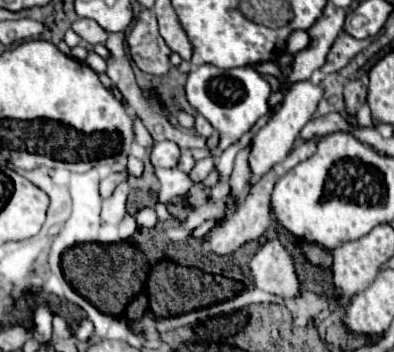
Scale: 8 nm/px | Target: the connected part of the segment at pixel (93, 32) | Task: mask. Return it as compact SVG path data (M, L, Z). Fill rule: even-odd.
M78 18L74 24L72 24L72 30L82 38L86 40L88 44L104 44L108 34L106 30L102 30L102 26L98 26L94 20L88 20L88 18Z

